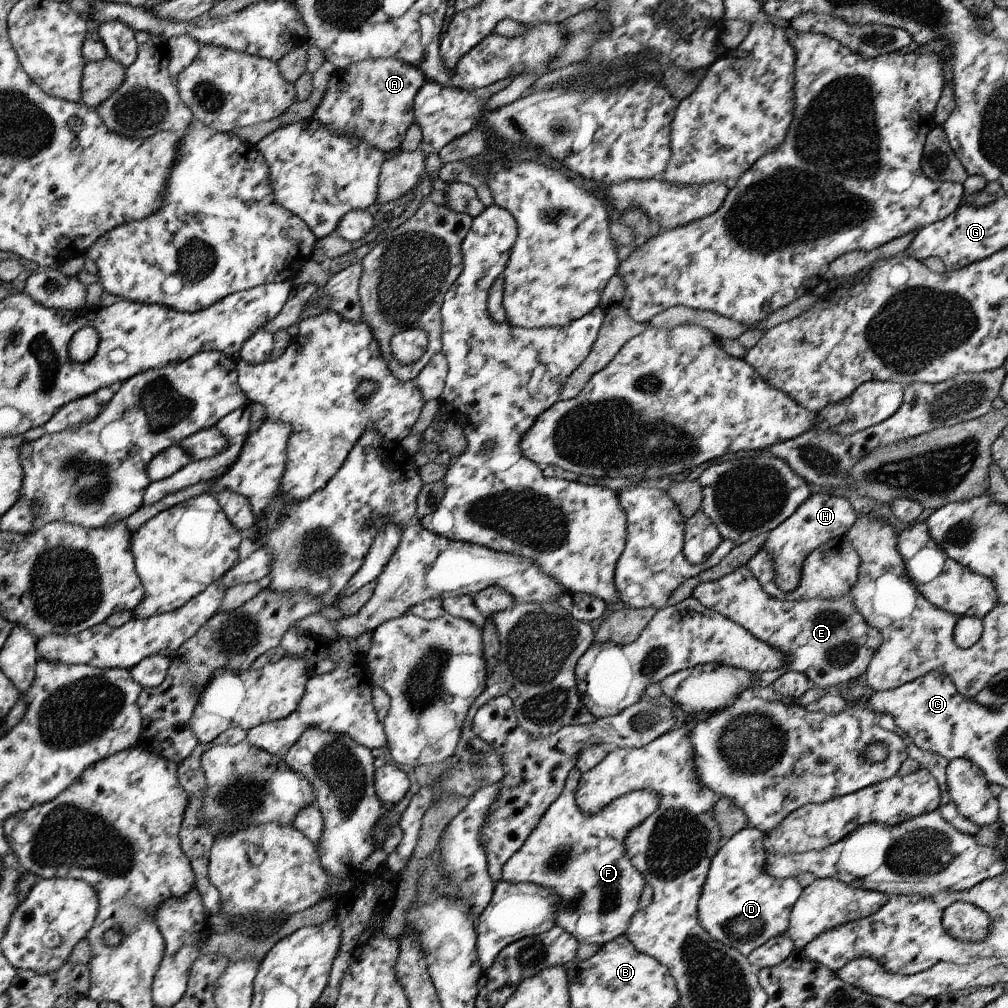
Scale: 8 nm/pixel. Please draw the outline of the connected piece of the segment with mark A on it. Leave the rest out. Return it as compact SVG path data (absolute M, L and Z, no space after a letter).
M396 57L349 64L331 74L312 120L340 137L355 137L382 152L393 153L400 149L408 130L415 123L415 100L427 81L420 67Z

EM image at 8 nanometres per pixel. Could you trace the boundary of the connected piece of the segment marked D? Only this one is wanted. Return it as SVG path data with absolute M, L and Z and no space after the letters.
M748 826L724 841L709 866L699 900L699 920L704 930L712 936L714 941L732 947L744 956L748 956L771 938L787 934L792 906L803 891L797 878L777 879L766 874L763 866L768 855L763 847L763 838L764 832L760 828Z

